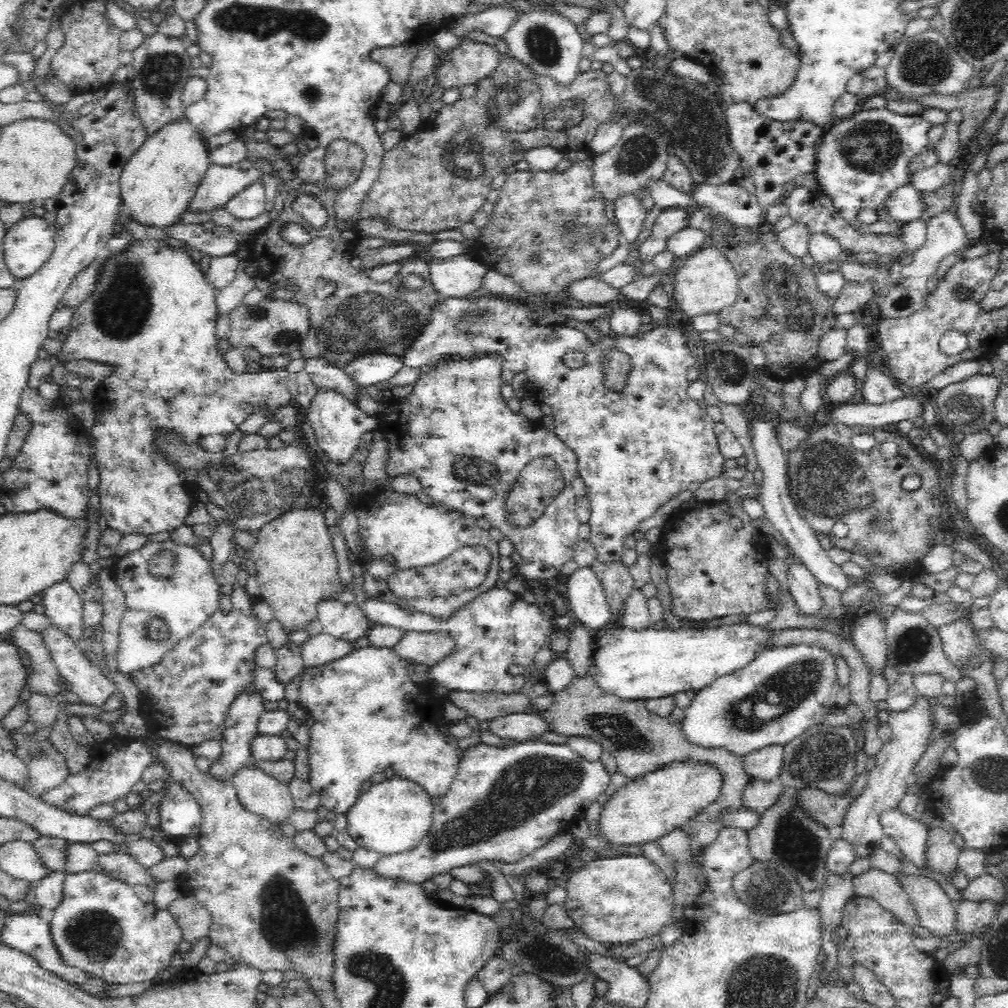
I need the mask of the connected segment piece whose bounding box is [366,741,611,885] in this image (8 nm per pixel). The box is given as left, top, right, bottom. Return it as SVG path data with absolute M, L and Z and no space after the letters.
M516 742L512 746L496 748L479 743L464 750L458 774L439 803L433 805L431 828L412 850L381 855L366 872L384 880L404 884L422 884L452 868L468 866L482 860L518 862L524 856L548 843L554 836L569 831L584 815L588 806L596 802L610 784L611 775L602 762L590 763L578 757L566 744L548 742Z

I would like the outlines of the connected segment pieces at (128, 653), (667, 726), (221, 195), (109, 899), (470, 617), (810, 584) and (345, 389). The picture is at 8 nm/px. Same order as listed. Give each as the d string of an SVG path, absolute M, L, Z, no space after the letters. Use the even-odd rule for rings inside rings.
M173 539L160 542L150 541L138 550L122 556L120 562L116 566L112 566L111 570L120 590L124 592L124 598L126 598L126 610L122 614L119 625L119 643L116 654L116 660L119 664L117 669L122 674L128 674L158 662L163 654L169 651L171 646L174 646L174 643L190 634L214 610L218 609L220 586L214 577L211 562L196 547L176 543ZM158 552L170 552L170 554L176 555L172 574L168 579L154 577L149 572L149 560L152 560Z
M588 674L575 676L564 690L554 694L554 698L550 707L540 714L551 725L552 731L566 737L594 740L602 749L610 752L618 766L617 772L626 775L628 780L657 772L674 762L691 761L710 765L718 773L721 781L718 796L680 827L682 833L699 848L711 846L718 839L725 828L722 821L724 810L744 808L742 792L753 779L745 772L743 756L732 754L722 746L706 748L693 744L684 735L683 722L674 722L669 717L661 718L649 712L642 700L622 701L614 695L603 694Z
M235 163L232 166L210 164L198 186L190 206L190 212L210 213L217 208L223 208L228 199L256 180L262 180L265 172L260 168L250 167L240 170Z
M94 871L66 873L62 902L55 908L49 923L54 945L66 962L114 985L152 981L158 974L165 973L184 940L176 917L168 909L160 910L154 903L142 902L129 884Z
M494 587L480 594L446 622L434 620L426 614L408 614L391 602L366 599L359 607L371 625L394 626L419 633L450 633L458 650L436 666L430 667L428 672L430 687L438 684L449 691L504 694L520 692L527 680L519 670L532 664L532 657L540 648L546 646L548 635L555 629L550 622L546 622L534 603L527 603L520 595L505 588Z
M792 562L792 566L787 567L787 578L790 596L794 598L798 610L806 616L820 612L824 604L814 575L803 564Z
M326 358L305 359L303 371L308 374L318 389L336 389L354 404L358 404L358 397L356 397L358 384L355 384L344 370L329 364Z

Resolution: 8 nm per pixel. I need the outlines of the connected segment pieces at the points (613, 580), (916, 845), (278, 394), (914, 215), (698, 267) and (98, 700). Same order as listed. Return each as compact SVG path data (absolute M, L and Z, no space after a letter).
M596 559L590 567L600 579L606 601L609 602L610 611L613 614L610 625L619 625L622 604L634 589L630 571L621 560L614 563L602 563Z
M898 807L878 813L882 833L894 838L906 860L913 862L917 868L925 868L923 850L926 845L926 828L912 815L906 814Z
M132 240L131 243L115 254L113 258L105 265L105 269L101 272L98 286L94 293L86 298L86 301L75 307L72 319L69 324L69 331L66 335L61 349L57 354L58 363L70 362L70 360L89 360L106 364L110 367L109 373L99 383L98 390L91 402L97 411L97 420L90 429L92 438L94 438L94 460L98 466L98 474L100 475L100 484L97 486L98 496L100 497L100 509L106 526L116 532L125 534L162 534L168 530L174 530L178 526L184 524L186 516L190 514L190 510L194 507L198 500L193 495L193 485L190 485L181 472L178 462L166 456L158 449L157 439L162 434L169 434L171 438L178 438L187 447L195 446L206 453L221 453L224 446L228 442L228 438L232 436L232 432L236 432L238 426L250 418L256 412L266 412L268 416L274 416L278 408L293 403L289 389L288 375L285 369L267 370L261 369L258 372L235 373L226 361L225 355L218 352L218 336L216 336L216 290L207 282L207 278L202 274L197 260L192 260L186 251L175 250L166 245L162 240Z
M904 186L900 190L896 190L888 202L886 207L889 208L890 215L895 220L903 222L923 221L928 205L922 201L920 193L913 187Z
M714 246L704 248L684 259L684 264L674 274L672 302L678 304L686 316L719 313L737 302L739 281L737 272L726 256Z
M50 626L42 634L42 641L46 643L46 647L52 653L52 659L56 663L59 676L67 683L69 691L78 696L82 705L103 707L106 700L117 691L114 682L104 676L104 672L100 670L100 667L95 662L90 662L80 651L77 643L74 643L69 636L66 636L58 628Z

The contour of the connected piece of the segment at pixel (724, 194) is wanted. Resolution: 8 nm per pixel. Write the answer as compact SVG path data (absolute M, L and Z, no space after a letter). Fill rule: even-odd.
M733 183L720 184L720 186L712 186L711 184L696 184L696 190L690 194L690 198L705 209L720 212L726 216L732 225L740 229L757 230L761 226L765 226L762 207L753 194L747 190L742 190Z

